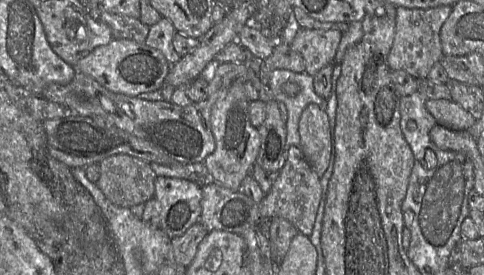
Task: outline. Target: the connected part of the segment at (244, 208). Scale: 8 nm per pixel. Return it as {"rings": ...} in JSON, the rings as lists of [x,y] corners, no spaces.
{"rings":[[[290,146],[279,176],[260,203],[255,203],[240,191],[230,190],[213,181],[204,184],[199,222],[208,232],[218,230],[242,235],[251,226],[267,225],[270,219],[280,217],[292,223],[303,235],[309,236],[313,231],[321,194],[320,177],[310,167],[300,147]]]}

